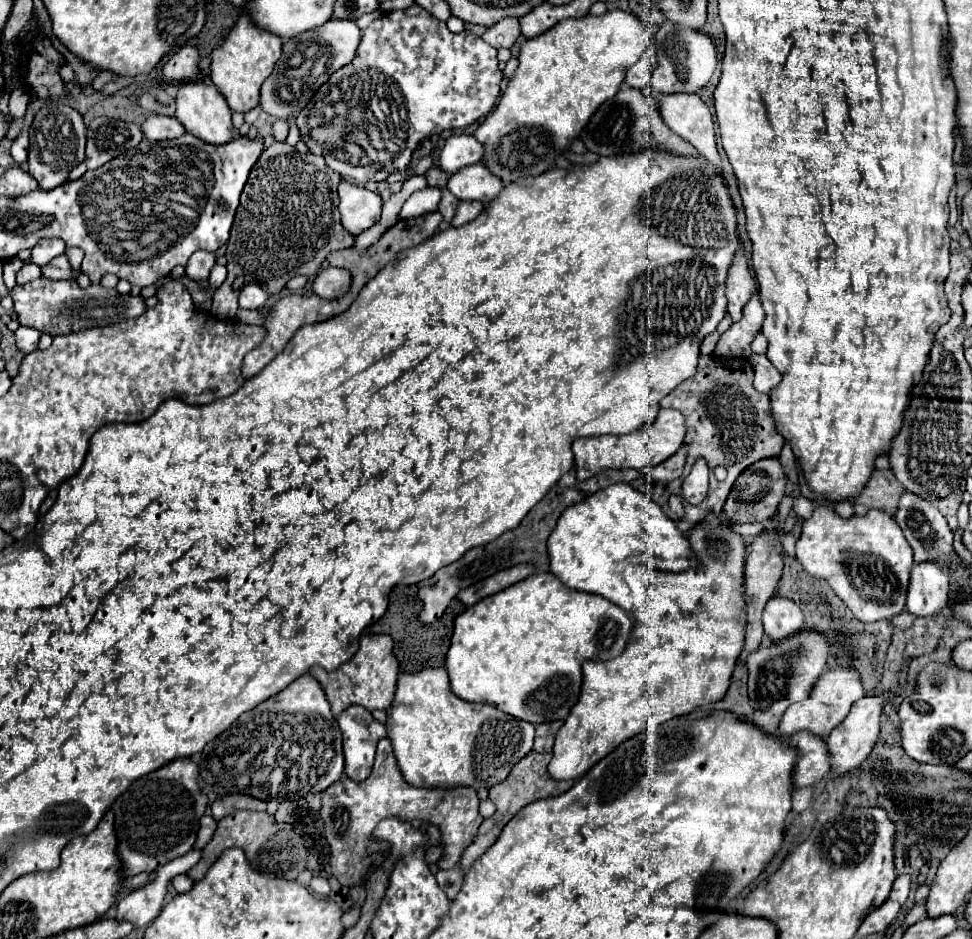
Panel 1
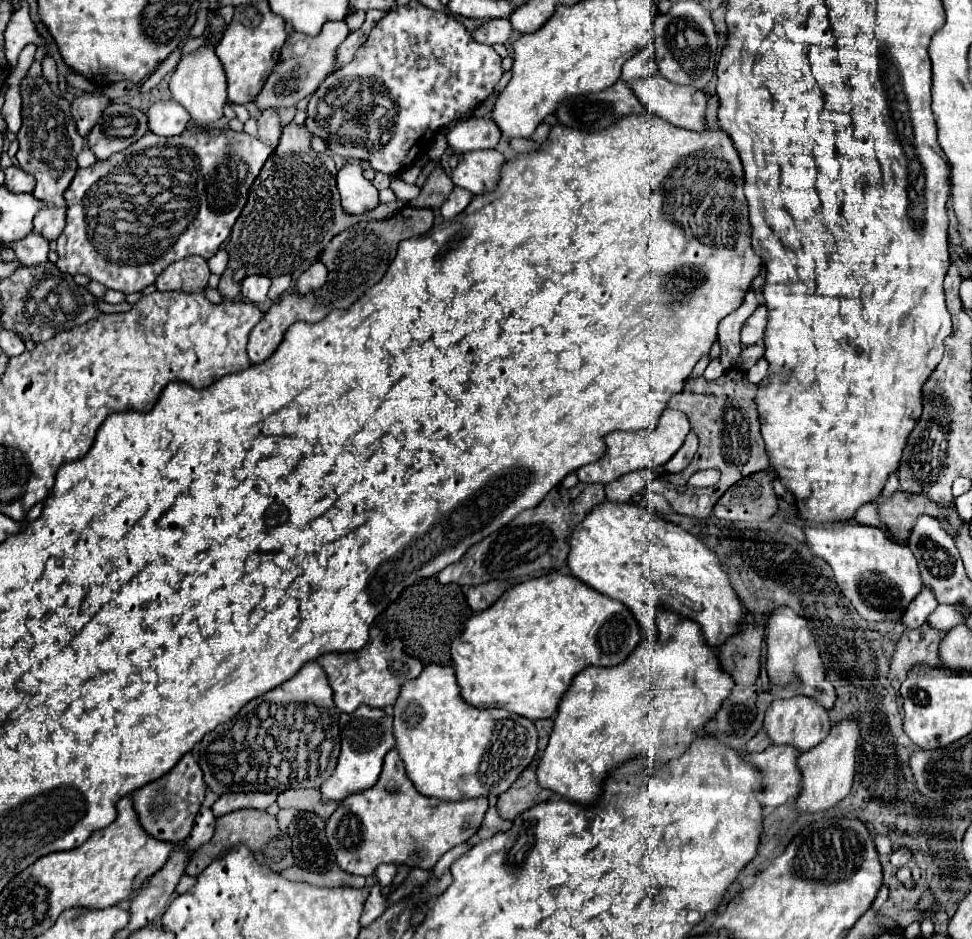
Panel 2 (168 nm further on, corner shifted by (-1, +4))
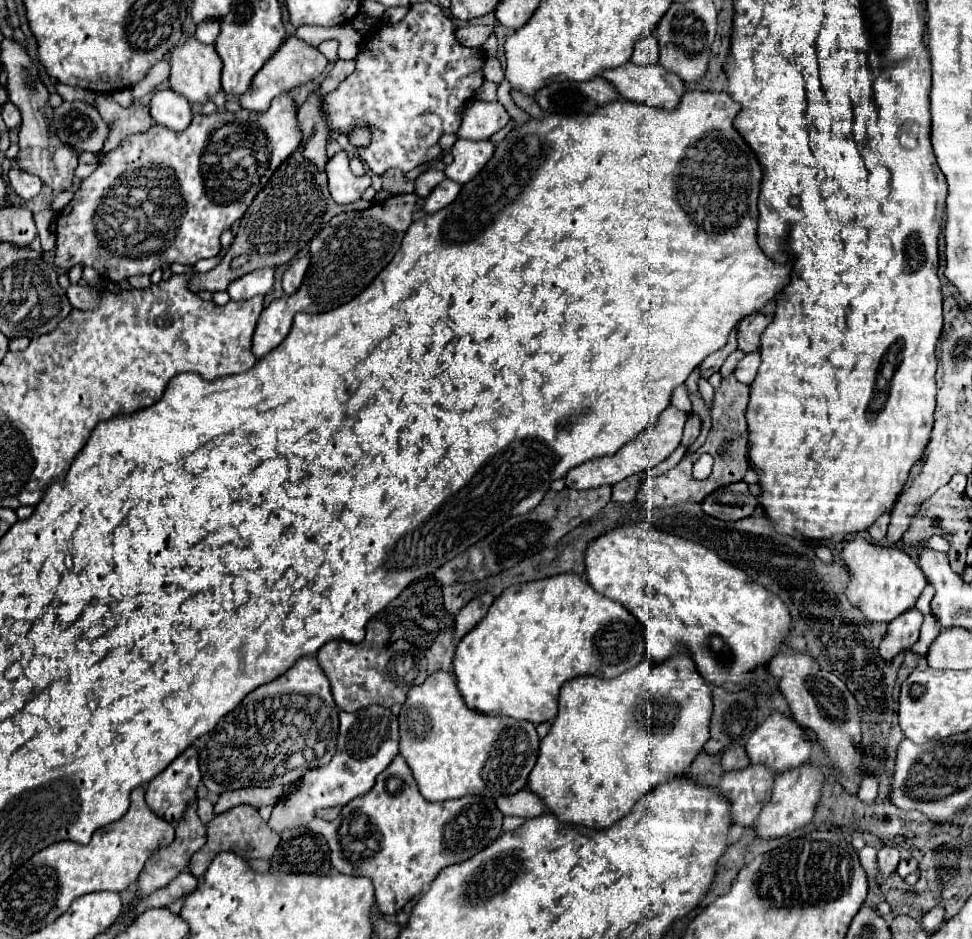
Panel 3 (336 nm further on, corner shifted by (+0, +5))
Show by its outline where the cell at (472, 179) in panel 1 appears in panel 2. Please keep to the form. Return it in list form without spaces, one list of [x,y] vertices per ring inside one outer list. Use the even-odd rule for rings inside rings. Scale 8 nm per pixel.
[[[496,149],[468,151],[462,155],[462,161],[452,169],[452,183],[482,195],[494,189],[498,181],[498,171],[504,163],[504,155]]]

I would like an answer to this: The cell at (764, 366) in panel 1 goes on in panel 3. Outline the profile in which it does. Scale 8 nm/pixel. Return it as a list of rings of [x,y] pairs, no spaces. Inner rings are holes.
[[[755,350],[755,352],[749,352],[749,354],[745,356],[745,360],[737,366],[737,370],[735,370],[733,374],[737,376],[737,380],[739,380],[739,382],[743,382],[743,384],[747,384],[747,386],[749,386],[749,384],[755,380],[755,376],[757,376],[759,364],[761,364],[759,352],[757,352],[757,350]]]

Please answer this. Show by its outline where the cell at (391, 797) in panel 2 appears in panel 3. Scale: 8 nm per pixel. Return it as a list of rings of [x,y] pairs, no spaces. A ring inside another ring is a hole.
[[[397,754],[393,762],[381,772],[375,786],[365,796],[359,796],[345,804],[339,818],[335,818],[333,822],[313,818],[313,822],[307,828],[327,838],[327,844],[331,848],[331,864],[335,870],[339,870],[341,874],[367,876],[373,880],[375,902],[379,912],[385,916],[393,916],[409,900],[421,894],[435,880],[441,868],[469,860],[473,854],[477,854],[495,838],[499,838],[501,824],[501,812],[497,810],[495,802],[485,796],[463,796],[447,802],[427,802],[419,794],[407,762],[401,754]]]

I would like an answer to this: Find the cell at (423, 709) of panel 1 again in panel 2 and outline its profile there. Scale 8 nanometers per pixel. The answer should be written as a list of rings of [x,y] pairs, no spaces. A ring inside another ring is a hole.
[[[430,663],[418,679],[402,685],[400,697],[394,705],[394,737],[396,749],[414,787],[426,797],[438,797],[444,801],[502,795],[534,761],[538,751],[538,731],[534,721],[506,709],[474,709],[460,697],[454,669],[434,663]]]

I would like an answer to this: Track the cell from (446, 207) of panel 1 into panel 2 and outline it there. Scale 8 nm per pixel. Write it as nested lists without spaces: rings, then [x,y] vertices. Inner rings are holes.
[[[438,165],[430,173],[426,183],[422,185],[418,199],[412,199],[410,205],[414,205],[414,207],[440,207],[452,189],[454,189],[454,183],[450,181],[448,173]]]

